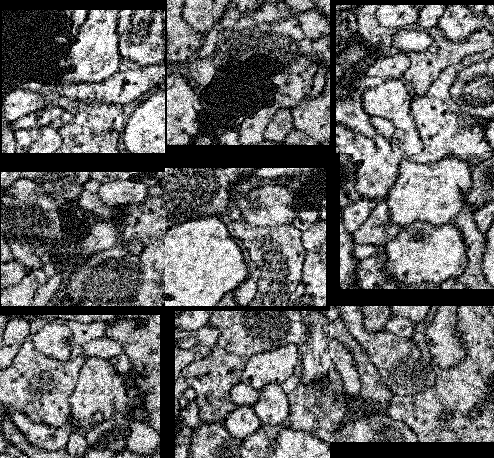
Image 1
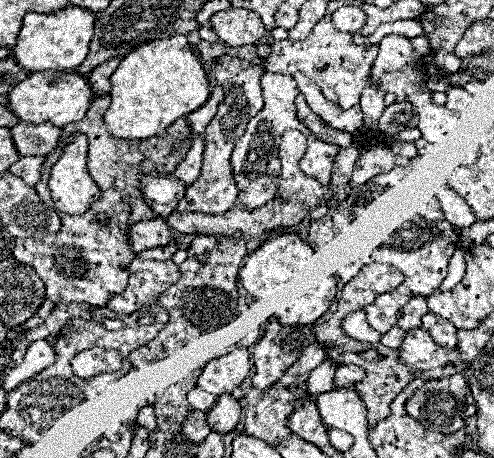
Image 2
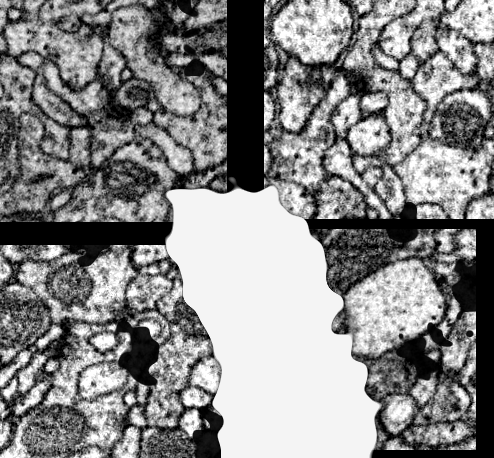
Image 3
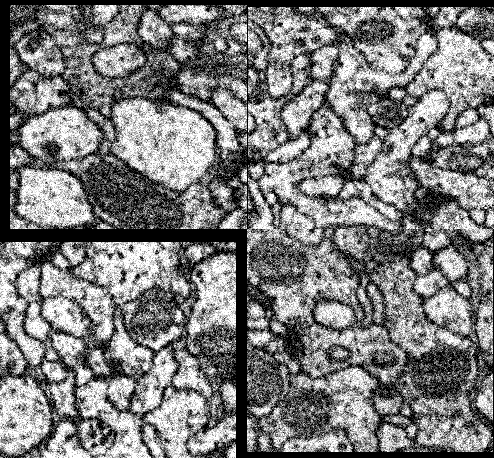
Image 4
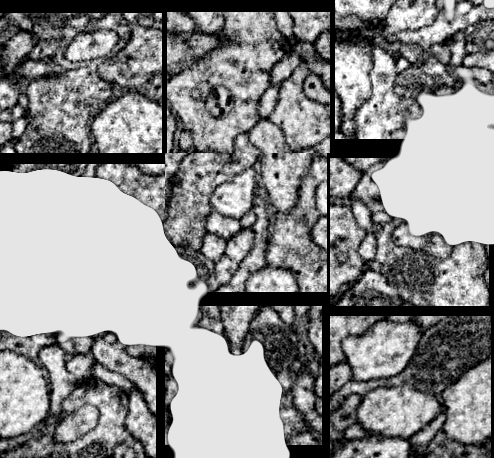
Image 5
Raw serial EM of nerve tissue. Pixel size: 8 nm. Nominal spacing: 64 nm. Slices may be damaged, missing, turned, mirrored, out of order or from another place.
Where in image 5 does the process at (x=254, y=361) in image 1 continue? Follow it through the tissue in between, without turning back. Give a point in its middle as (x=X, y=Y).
(x=234, y=199)

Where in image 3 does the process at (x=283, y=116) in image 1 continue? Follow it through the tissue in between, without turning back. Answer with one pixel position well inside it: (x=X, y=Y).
(x=424, y=46)

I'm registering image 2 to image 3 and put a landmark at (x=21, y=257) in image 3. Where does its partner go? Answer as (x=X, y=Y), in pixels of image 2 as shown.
(x=23, y=229)

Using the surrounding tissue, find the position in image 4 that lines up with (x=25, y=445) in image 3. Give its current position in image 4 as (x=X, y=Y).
(x=252, y=253)

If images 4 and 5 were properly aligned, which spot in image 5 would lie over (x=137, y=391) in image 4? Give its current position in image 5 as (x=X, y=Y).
(x=261, y=144)

